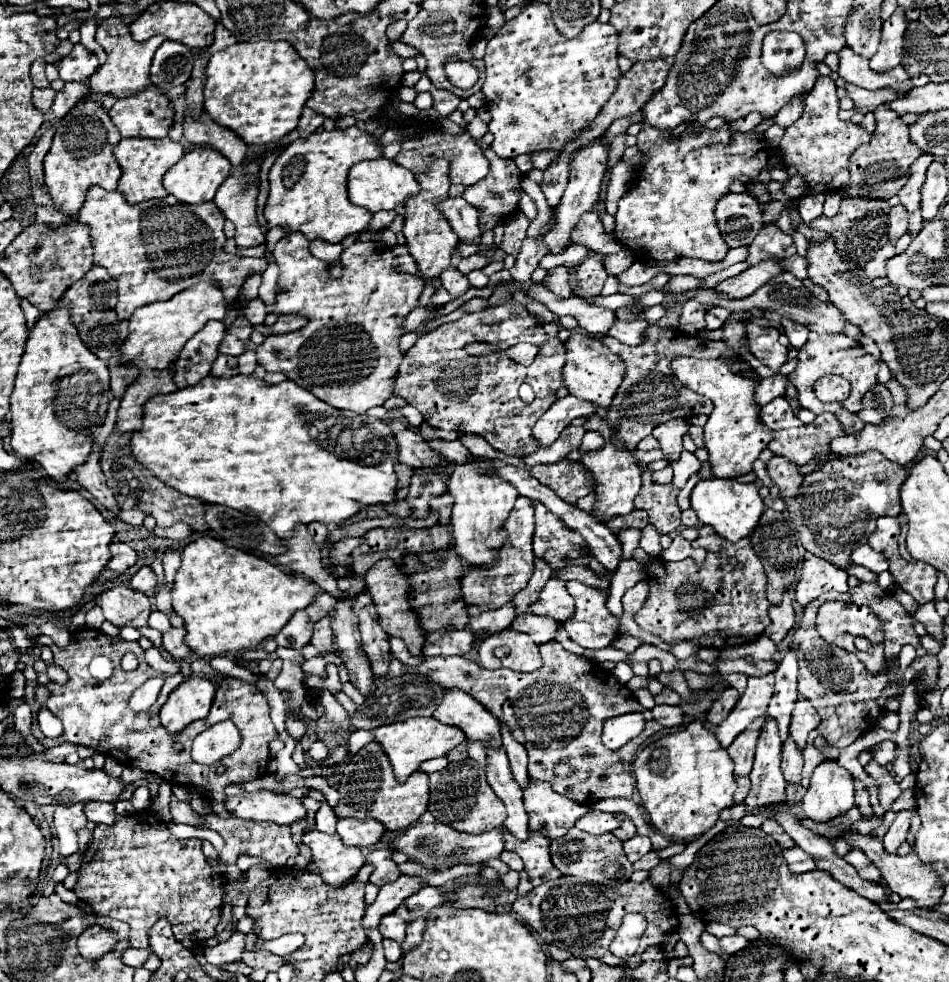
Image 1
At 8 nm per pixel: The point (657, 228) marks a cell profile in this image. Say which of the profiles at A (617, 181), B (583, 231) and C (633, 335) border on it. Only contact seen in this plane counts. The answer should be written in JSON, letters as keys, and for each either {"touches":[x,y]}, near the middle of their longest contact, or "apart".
{"A":{"touches":[625,193]},"B":{"touches":[619,242]},"C":"apart"}

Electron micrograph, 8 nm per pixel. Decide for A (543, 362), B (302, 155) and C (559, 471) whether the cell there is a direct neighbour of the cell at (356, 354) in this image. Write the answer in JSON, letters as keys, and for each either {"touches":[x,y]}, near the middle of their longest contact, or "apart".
{"A":{"touches":[397,373]},"B":{"touches":[301,232]},"C":"apart"}

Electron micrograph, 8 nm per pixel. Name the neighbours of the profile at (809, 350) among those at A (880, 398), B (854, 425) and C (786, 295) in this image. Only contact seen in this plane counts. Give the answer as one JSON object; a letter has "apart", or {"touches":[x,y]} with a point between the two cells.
{"A":{"touches":[865,394]},"B":{"touches":[845,409]},"C":{"touches":[825,333]}}

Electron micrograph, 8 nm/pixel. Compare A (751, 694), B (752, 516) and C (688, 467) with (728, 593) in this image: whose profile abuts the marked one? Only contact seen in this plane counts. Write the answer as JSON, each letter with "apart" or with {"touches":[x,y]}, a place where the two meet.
{"A":"apart","B":{"touches":[721,535]},"C":"apart"}

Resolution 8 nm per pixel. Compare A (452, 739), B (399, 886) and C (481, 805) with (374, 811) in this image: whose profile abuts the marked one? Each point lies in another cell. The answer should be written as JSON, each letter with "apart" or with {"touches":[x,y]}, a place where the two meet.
{"A":{"touches":[390,763]},"B":"apart","C":{"touches":[429,791]}}

